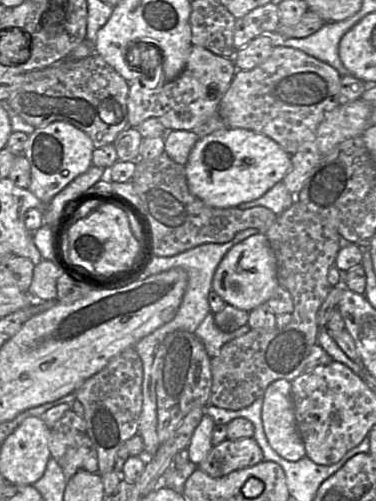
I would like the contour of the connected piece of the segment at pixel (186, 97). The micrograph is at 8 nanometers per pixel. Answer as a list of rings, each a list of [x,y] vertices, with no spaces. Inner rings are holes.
[[[192,46],[186,66],[182,73],[173,81],[166,82],[161,62],[155,68],[154,76],[148,74],[148,68],[144,65],[145,73],[129,83],[127,98],[129,127],[137,128],[148,118],[158,118],[167,130],[192,131],[204,124],[208,119],[217,114],[219,104],[229,88],[238,68],[225,57],[217,56],[201,46]]]

